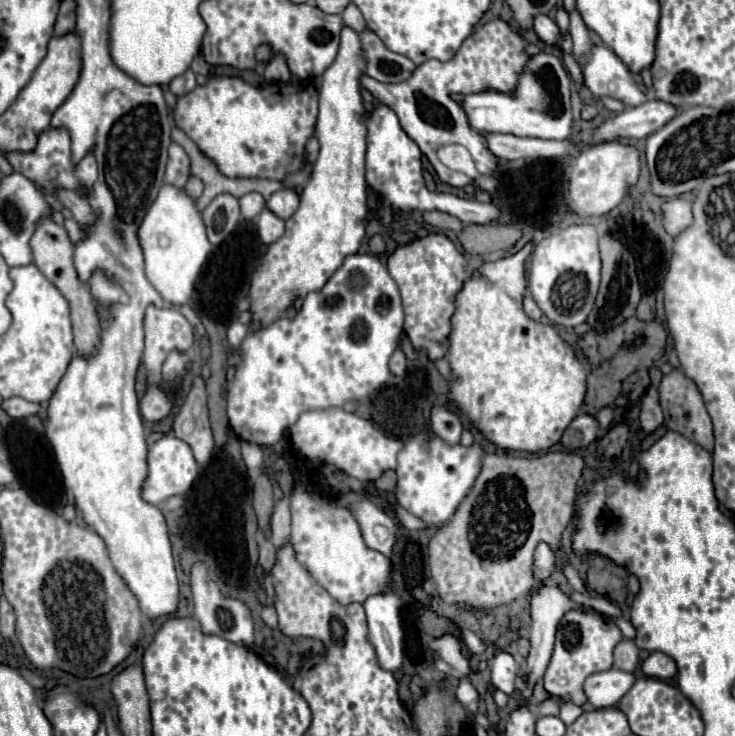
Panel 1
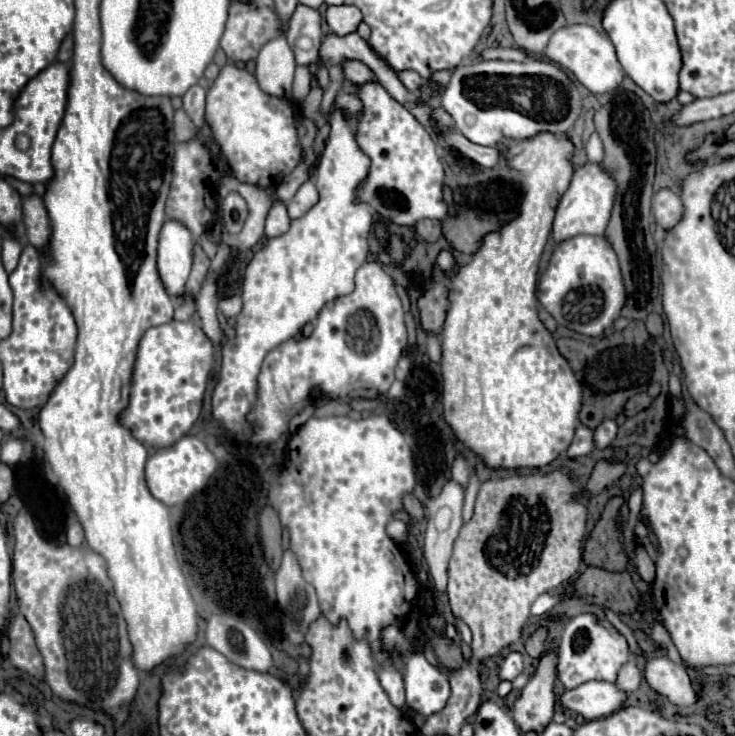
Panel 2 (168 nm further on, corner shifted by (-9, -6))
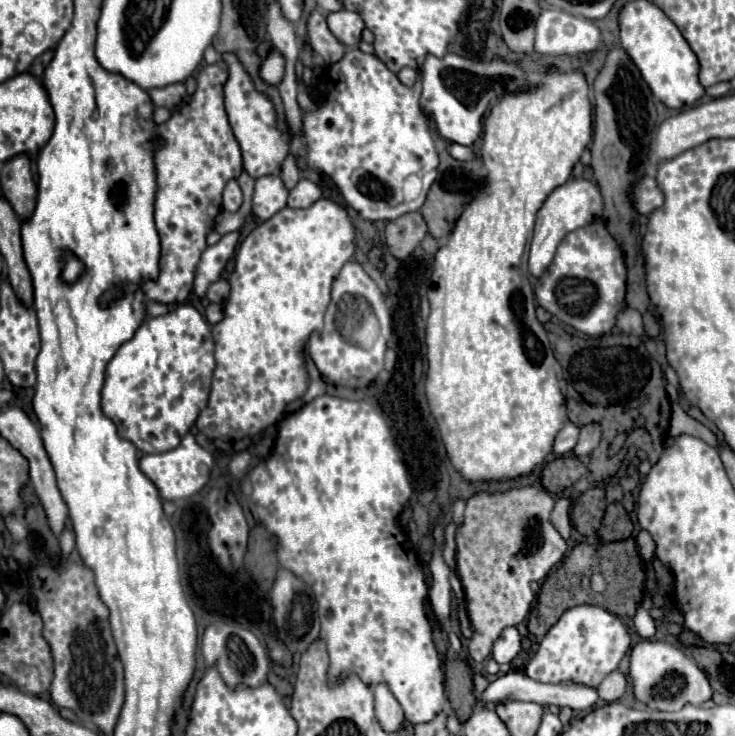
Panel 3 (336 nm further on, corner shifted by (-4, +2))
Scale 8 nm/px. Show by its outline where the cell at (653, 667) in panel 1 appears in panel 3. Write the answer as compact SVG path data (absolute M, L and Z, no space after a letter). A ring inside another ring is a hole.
M638 641L630 653L630 671L636 701L652 711L680 711L684 705L702 705L712 699L712 687L700 667L676 645L666 641Z

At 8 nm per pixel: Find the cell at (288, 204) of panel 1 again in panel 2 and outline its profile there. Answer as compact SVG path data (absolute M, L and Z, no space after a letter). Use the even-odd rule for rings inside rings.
M305 181L299 191L295 193L295 197L291 199L291 203L287 203L287 211L291 219L299 219L301 215L305 215L319 199L317 187L313 185L313 181Z

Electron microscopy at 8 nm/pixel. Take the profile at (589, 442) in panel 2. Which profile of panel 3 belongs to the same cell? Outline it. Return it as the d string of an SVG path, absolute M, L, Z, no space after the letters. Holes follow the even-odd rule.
M566 423L560 431L558 431L558 435L556 435L556 439L554 439L554 453L556 455L564 455L564 453L570 453L572 449L574 449L574 445L576 445L576 441L578 441L578 433L580 433L580 429L574 425L574 423Z

